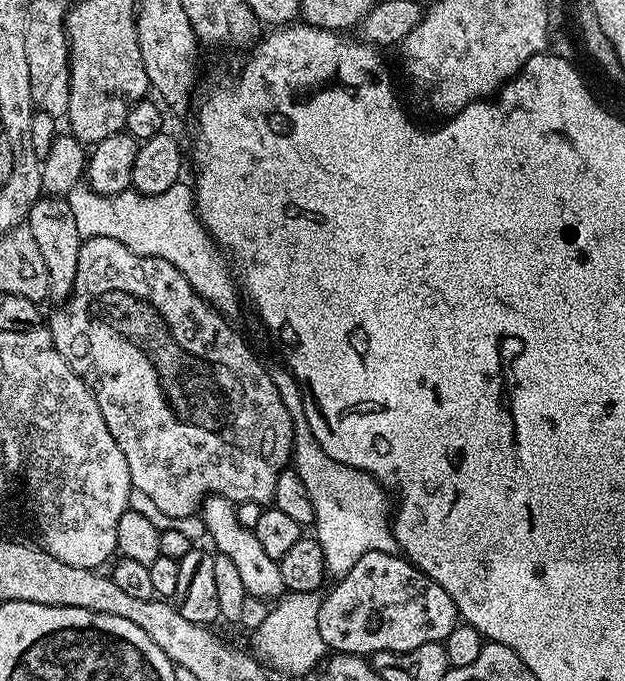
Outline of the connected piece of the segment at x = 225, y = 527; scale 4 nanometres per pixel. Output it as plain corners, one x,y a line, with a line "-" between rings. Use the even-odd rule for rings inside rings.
211,496
201,505
200,515
205,522
207,535
214,540
220,554
238,570
239,580
245,593
253,599
269,600
279,597
285,589
281,578
279,561
270,558
258,540
255,531
248,529
240,522
237,509
231,501
220,496

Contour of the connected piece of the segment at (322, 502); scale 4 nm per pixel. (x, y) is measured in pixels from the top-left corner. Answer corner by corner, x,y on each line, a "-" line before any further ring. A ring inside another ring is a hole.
291,371
276,372
274,379
276,389
282,398
282,406
292,419
292,459
297,474
306,482
306,494
310,494
310,502
314,502
314,537
320,544
324,562
329,573
343,574
348,572
362,558
362,554
371,552
395,553
396,535
392,532
390,519
390,500
384,497
385,489
369,472
346,466
342,462
334,462
326,450
314,438
310,430
310,422
306,422
304,413
305,397
300,384

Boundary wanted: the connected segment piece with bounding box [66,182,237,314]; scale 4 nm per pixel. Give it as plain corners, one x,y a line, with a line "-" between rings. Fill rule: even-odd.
177,182
165,192
141,194
135,190
125,190
117,193
116,196
102,196
93,188
77,186
68,191
66,210
72,216
74,226
78,226
78,234
81,238
89,236
114,238
114,242
122,242
122,246
134,250
140,256
162,258
166,262
170,262
170,266
179,270
190,282
190,286
194,286
196,293
208,301
216,311
225,314
231,313
231,308
236,304
237,285
234,280
234,285
232,285
232,280
228,277
223,262
220,261
221,253
218,251
217,245
209,236
203,224
200,223
199,216
196,215
194,192
189,185
187,188
184,182

